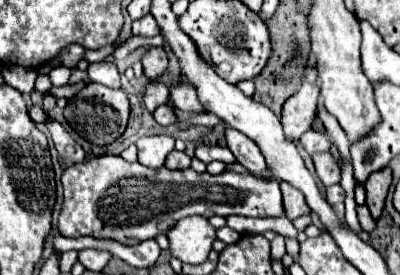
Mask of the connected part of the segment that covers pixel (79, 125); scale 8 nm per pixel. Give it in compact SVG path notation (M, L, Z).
M88 84L84 90L80 90L76 96L72 96L64 108L64 118L68 124L88 142L98 144L98 146L108 146L114 140L118 140L128 124L130 116L130 102L128 96L122 88L112 90L102 84Z

